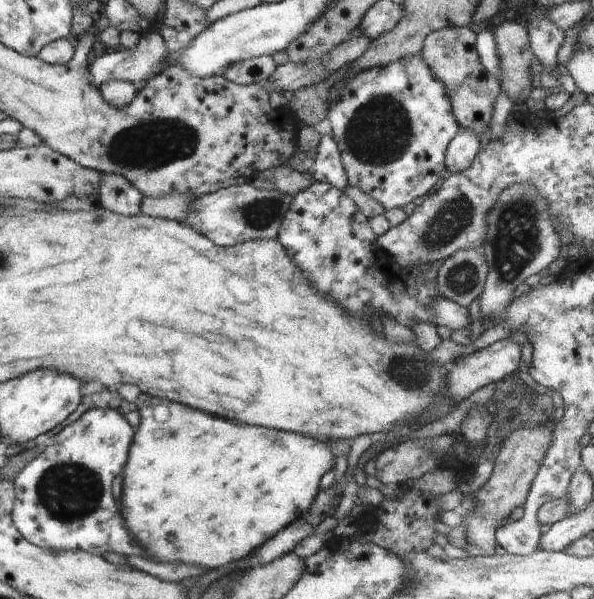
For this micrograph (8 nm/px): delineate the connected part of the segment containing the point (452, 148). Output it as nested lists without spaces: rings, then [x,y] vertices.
[[[458,129],[456,136],[449,142],[445,154],[445,168],[451,173],[466,170],[480,152],[480,135],[470,129]]]

